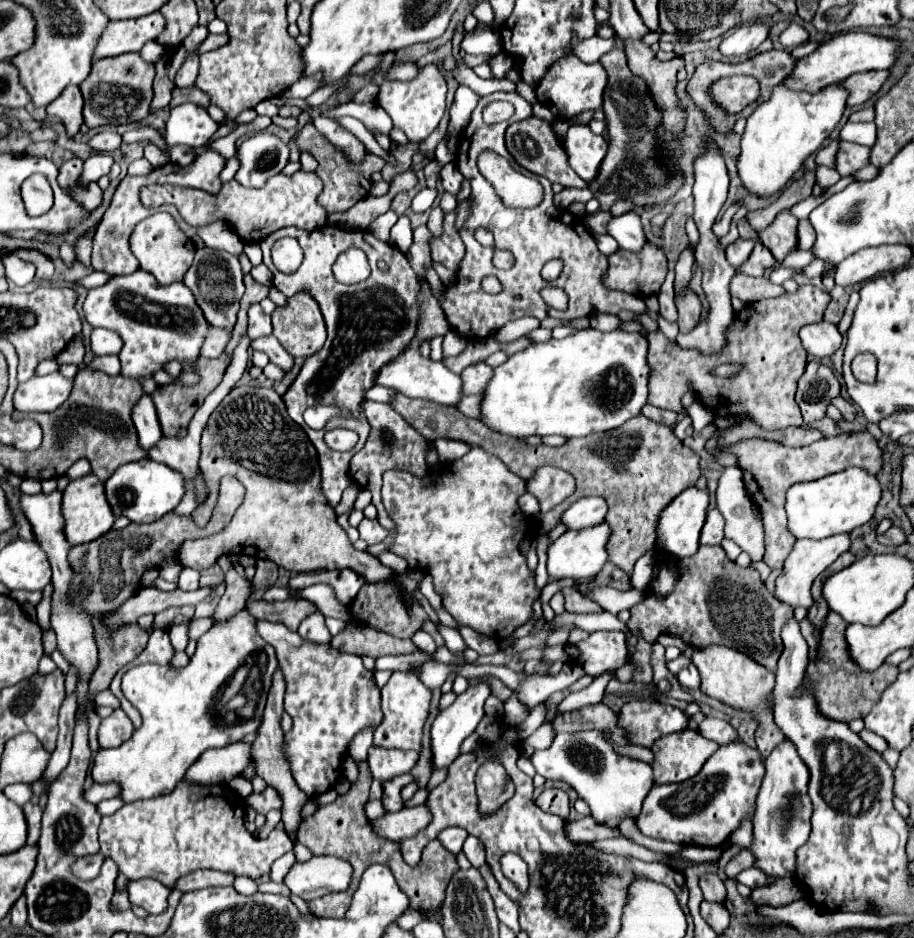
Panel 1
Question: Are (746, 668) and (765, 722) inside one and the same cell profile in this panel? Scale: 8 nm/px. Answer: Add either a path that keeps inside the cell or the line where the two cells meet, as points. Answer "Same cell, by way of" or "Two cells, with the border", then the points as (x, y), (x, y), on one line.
Same cell, by way of (752, 695)

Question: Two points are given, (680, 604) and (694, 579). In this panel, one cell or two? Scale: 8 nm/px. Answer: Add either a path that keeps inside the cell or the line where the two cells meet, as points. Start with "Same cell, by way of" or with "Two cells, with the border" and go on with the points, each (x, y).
Same cell, by way of (686, 593)

